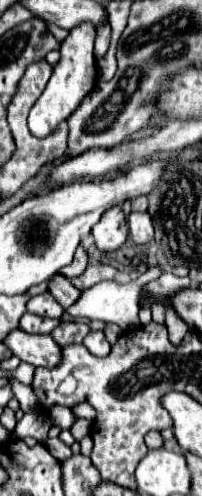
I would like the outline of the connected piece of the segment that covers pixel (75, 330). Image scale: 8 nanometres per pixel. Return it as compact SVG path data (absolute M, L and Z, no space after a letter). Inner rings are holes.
M61 322L53 332L53 340L63 348L67 344L79 344L89 334L89 326L83 322Z

